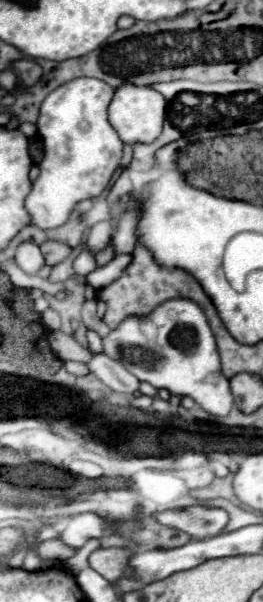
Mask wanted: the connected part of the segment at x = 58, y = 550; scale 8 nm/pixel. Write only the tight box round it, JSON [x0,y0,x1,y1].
[38,539,76,561]

